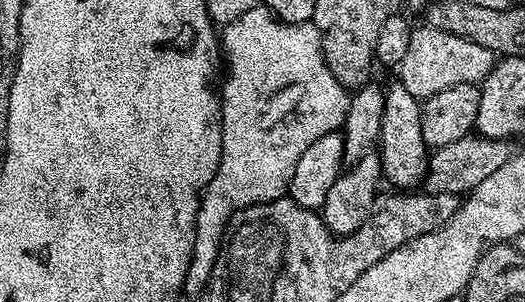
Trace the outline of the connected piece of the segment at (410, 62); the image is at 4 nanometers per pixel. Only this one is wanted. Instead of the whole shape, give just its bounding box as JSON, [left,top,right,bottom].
[404,36,498,100]

